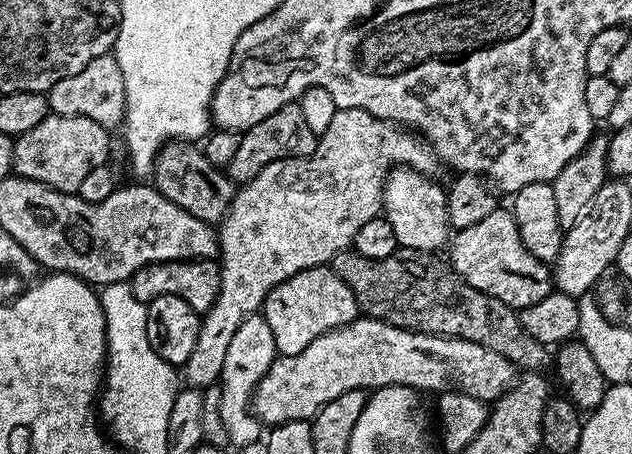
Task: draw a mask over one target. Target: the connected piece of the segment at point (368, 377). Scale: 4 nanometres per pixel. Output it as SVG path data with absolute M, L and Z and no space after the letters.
M360 317L338 331L317 337L301 353L276 357L255 389L251 409L263 425L298 419L310 421L333 397L341 397L349 389L381 387L414 387L420 393L460 391L469 397L494 401L511 388L516 378L514 365L505 361L501 353L485 349L485 345L406 331L380 319Z

